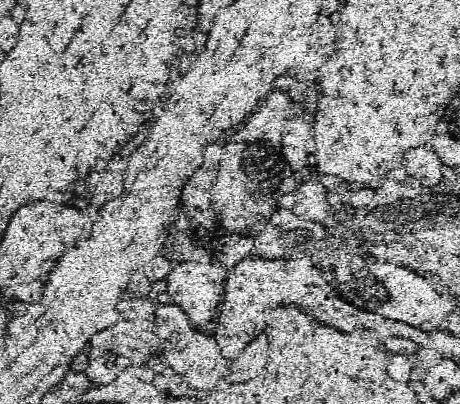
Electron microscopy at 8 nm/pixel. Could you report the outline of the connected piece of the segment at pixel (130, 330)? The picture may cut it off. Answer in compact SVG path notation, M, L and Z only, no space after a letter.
M132 298L126 302L120 300L116 310L120 314L120 322L116 326L100 330L90 340L90 366L86 370L86 376L92 384L110 384L114 382L114 378L118 378L122 370L126 370L128 366L144 366L148 358L160 350L160 342L152 334L152 320L156 316L156 306L152 302L146 302L142 298Z

